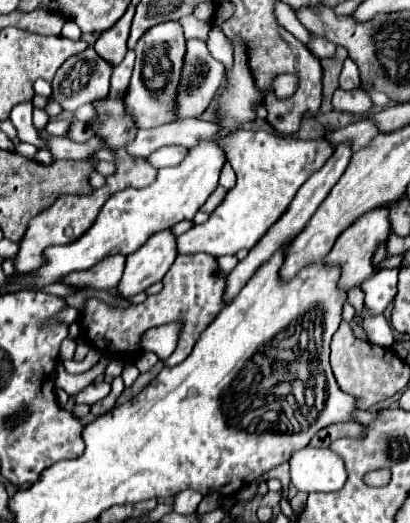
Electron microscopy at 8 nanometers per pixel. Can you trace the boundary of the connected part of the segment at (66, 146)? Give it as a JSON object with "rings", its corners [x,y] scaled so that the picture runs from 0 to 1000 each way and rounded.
{"rings":[[[100,247],[100,250],[105,250],[105,266],[115,270],[115,285],[129,296],[129,308],[139,308],[139,304],[217,304],[232,285],[251,281],[237,262],[227,262],[222,270],[207,270],[207,273],[183,273],[173,266],[129,262],[110,247]]]}

